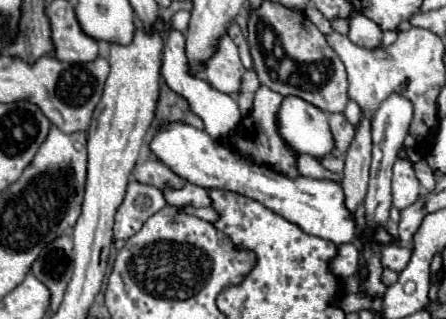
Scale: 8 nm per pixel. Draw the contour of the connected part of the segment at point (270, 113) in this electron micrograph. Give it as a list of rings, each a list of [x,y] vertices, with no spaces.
[[[261,85],[255,93],[255,103],[253,103],[253,111],[249,113],[249,117],[245,117],[241,121],[241,125],[237,127],[237,133],[231,137],[231,145],[247,159],[261,163],[261,165],[269,165],[271,169],[287,175],[287,177],[297,177],[297,165],[295,165],[295,153],[283,143],[283,139],[277,133],[277,111],[281,105],[283,97],[277,95],[275,91],[271,91],[269,87]]]

